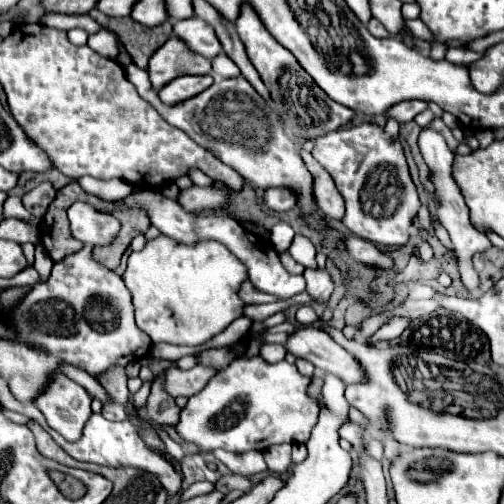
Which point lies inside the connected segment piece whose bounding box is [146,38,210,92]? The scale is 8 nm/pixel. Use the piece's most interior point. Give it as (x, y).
(174, 59)

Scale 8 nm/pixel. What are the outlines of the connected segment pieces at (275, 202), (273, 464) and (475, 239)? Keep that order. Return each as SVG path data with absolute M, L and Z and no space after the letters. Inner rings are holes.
M266 190L262 196L264 206L268 206L274 212L286 212L294 209L298 204L298 198L290 190Z
M290 444L270 446L270 448L264 452L268 470L272 470L272 472L286 472L286 470L290 468L290 450L292 450Z
M424 128L420 132L420 138L418 138L418 146L420 146L420 152L430 168L430 182L434 186L434 194L438 194L438 206L436 206L436 216L440 220L440 224L448 230L450 234L450 240L452 240L452 246L454 246L454 256L458 260L458 272L460 272L460 280L462 284L468 288L468 292L472 296L478 296L480 292L480 278L472 266L472 256L478 252L478 250L484 250L484 248L490 248L490 240L474 228L474 224L470 222L470 210L464 202L464 196L462 196L462 190L460 186L456 184L454 176L452 176L452 164L454 164L454 154L448 150L444 138L430 130L430 128Z

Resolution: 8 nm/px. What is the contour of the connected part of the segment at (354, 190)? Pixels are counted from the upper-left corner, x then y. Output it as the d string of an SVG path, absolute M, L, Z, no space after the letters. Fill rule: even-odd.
M362 124L362 126L342 128L342 130L336 130L334 134L326 134L318 138L314 144L312 156L332 176L338 192L344 196L346 214L342 218L342 224L352 234L356 234L358 238L370 240L378 246L404 246L410 240L410 226L414 226L414 220L418 218L422 204L420 204L416 186L410 178L410 170L408 170L400 140L392 140L384 132L384 128L378 124Z

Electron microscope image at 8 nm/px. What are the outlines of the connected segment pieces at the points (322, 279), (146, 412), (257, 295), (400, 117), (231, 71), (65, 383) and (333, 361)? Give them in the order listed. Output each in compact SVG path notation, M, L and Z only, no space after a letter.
M318 268L318 270L306 270L304 278L306 278L306 292L312 296L312 300L318 304L328 304L334 288L330 274Z
M162 374L156 376L156 382L152 384L152 392L148 398L148 404L138 410L138 416L142 420L154 420L154 422L168 422L168 420L178 420L180 408L174 404L174 398L170 398L162 390Z
M244 280L242 286L240 286L240 300L242 300L244 304L266 304L266 302L276 302L274 296L264 294L264 292L258 292L248 280Z
M412 100L412 102L402 102L402 104L394 106L394 108L390 108L390 110L386 112L386 116L388 116L388 118L396 118L398 122L408 122L408 120L412 120L416 114L420 114L420 112L426 110L426 108L428 108L426 102L422 102L422 100Z
M224 52L218 54L216 58L212 58L212 72L218 78L234 78L234 76L240 76L238 66Z
M58 374L58 378L50 382L50 390L46 390L42 398L36 398L36 406L44 414L48 426L68 442L82 438L82 428L92 414L90 402L92 398L86 390L64 374Z
M300 326L292 334L288 334L284 348L296 358L312 362L318 370L340 376L346 384L364 380L362 368L358 366L354 356L338 346L326 330L314 326Z

